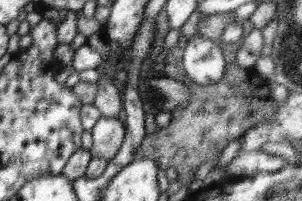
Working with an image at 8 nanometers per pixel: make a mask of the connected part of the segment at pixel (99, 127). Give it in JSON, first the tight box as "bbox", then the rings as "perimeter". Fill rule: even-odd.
{"bbox":[89,115,125,160],"perimeter":[[[122,115],[116,118],[99,118],[92,127],[92,147],[89,149],[91,158],[112,160],[120,150],[125,137],[125,123]]]}

